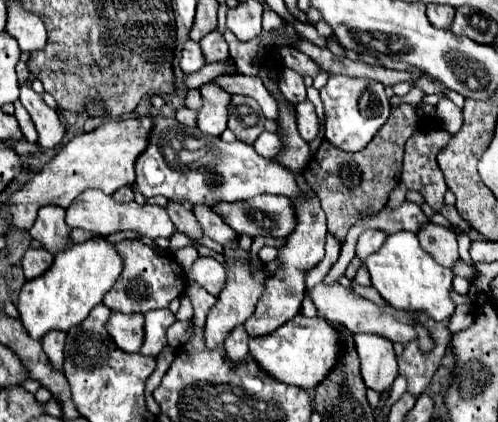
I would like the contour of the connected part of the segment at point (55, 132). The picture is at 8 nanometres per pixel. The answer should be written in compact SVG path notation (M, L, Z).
M21 86L19 100L25 106L25 110L29 112L31 120L39 132L39 144L43 148L55 148L65 136L65 126L61 124L57 110L49 108L43 102L43 98L37 92L33 92L31 86Z

